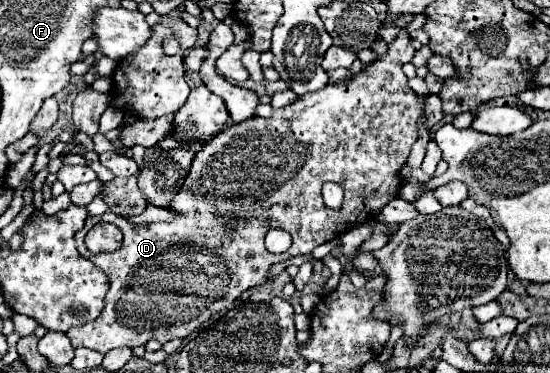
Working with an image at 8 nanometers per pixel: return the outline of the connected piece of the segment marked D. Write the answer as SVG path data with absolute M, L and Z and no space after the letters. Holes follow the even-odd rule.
M401 29L399 35L395 37L395 41L389 43L387 47L389 47L387 55L377 57L371 65L365 65L357 75L349 77L347 81L343 81L343 83L329 83L329 85L325 85L325 87L319 89L319 91L305 93L305 95L301 95L293 105L275 109L273 115L271 115L269 119L251 117L251 119L247 119L247 121L233 123L233 125L229 125L229 129L223 129L217 137L213 137L211 141L207 141L207 143L201 147L201 151L195 155L195 159L193 159L193 163L191 163L191 169L189 169L189 175L187 175L185 183L181 185L179 193L171 199L171 205L165 207L165 209L169 209L169 211L175 213L175 219L173 219L173 221L169 221L169 223L129 225L123 217L119 217L119 215L115 215L115 213L103 213L103 215L99 215L99 217L87 217L85 227L81 229L81 233L75 235L75 243L77 243L79 253L81 253L85 259L93 261L99 269L103 269L103 271L111 277L111 289L109 289L109 293L107 293L107 297L105 297L105 309L101 311L99 319L95 319L93 323L75 327L75 329L71 329L71 331L67 333L67 337L71 339L71 345L73 345L73 347L95 349L95 351L99 351L99 353L105 355L107 351L117 349L117 347L131 347L131 349L133 349L133 347L137 347L137 345L145 345L151 337L157 339L157 341L161 341L161 343L167 343L167 341L171 341L171 339L175 339L175 337L177 337L177 339L185 339L185 337L191 335L201 323L205 323L211 315L215 315L215 313L221 311L221 309L227 309L241 293L245 293L245 291L251 289L251 287L257 287L257 285L267 283L267 281L271 279L269 269L271 269L275 263L281 263L281 261L285 261L285 259L289 259L289 257L297 257L297 255L309 255L317 245L335 239L337 235L341 235L343 231L351 229L353 225L359 225L359 223L363 223L363 221L367 223L369 219L377 217L377 215L381 213L381 209L383 209L389 201L393 201L393 199L399 195L399 189L401 189L401 183L403 183L399 171L401 171L403 163L405 163L407 157L409 157L411 145L419 139L417 121L421 119L421 111L423 111L421 101L419 101L417 95L409 89L407 77L405 77L403 71L401 71L401 67L403 67L405 63L411 63L413 55L415 55L415 49L411 47L411 37L409 37L407 29ZM243 153L247 153L247 165L251 165L251 169L255 169L255 173L263 173L263 177L259 177L259 181L273 181L275 185L279 185L279 189L275 189L275 197L271 197L271 201L267 201L267 205L263 205L263 209L259 209L259 213L253 213L249 221L237 219L237 221L231 221L231 223L229 223L229 197L243 197ZM327 181L333 181L333 183L341 185L343 191L345 191L343 205L341 205L341 209L337 209L337 211L335 211L335 209L329 209L329 207L323 203L321 185L327 183ZM97 221L117 221L117 227L123 231L123 247L121 247L119 251L115 251L115 253L89 253L89 249L87 249L85 243L83 243L83 239L85 239L87 231L89 231L93 225L97 225ZM269 229L283 229L283 231L289 231L289 233L291 233L293 245L289 247L289 251L285 251L285 253L281 253L281 255L273 255L273 253L269 253L269 251L265 249L263 237L265 237L265 233L267 233Z

